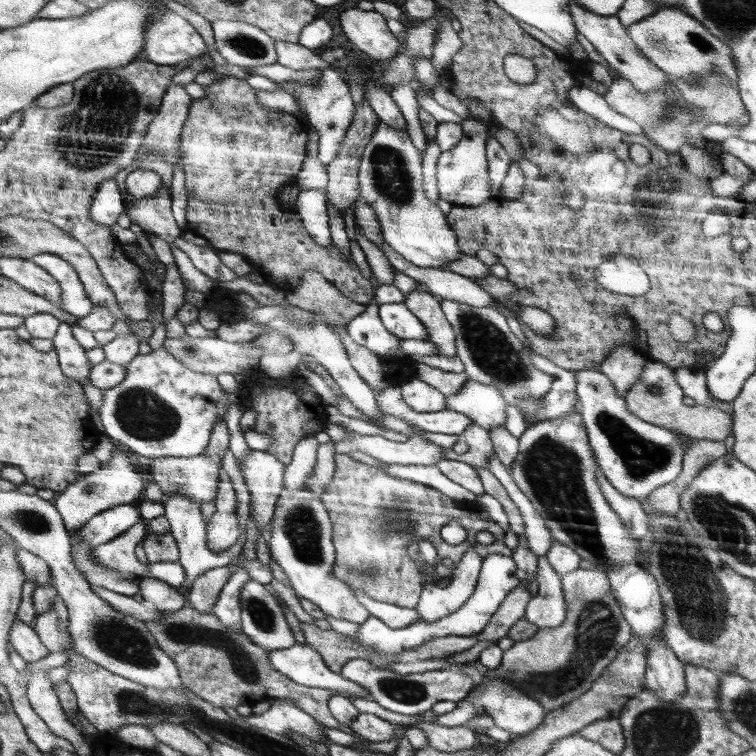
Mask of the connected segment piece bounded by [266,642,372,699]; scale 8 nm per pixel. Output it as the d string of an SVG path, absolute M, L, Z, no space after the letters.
M295 642L293 647L282 650L266 651L269 652L271 665L296 684L324 690L338 690L354 697L372 699L368 688L335 673L322 661L320 654L306 642L304 644Z

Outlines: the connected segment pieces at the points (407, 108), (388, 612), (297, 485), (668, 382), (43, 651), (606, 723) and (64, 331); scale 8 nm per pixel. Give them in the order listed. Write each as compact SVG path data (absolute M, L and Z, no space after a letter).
M400 82L400 84L392 86L388 91L391 94L392 100L394 100L400 112L404 115L405 121L407 122L405 129L410 132L413 145L418 148L420 156L424 158L428 140L420 124L418 116L419 102L417 101L412 84Z
M356 590L355 597L369 610L372 616L380 619L390 628L404 628L417 621L417 608L402 608L387 602L378 602L364 594L361 590Z
M306 436L296 444L291 462L286 465L286 471L284 471L282 488L288 491L305 488L306 480L316 465L318 448L319 445L314 436Z
M651 357L647 358L638 382L628 390L625 403L629 406L630 413L636 414L642 421L648 421L664 429L680 431L694 439L724 441L733 432L732 418L728 413L704 405L685 405L682 402L683 396L683 390L675 381L673 369Z
M19 618L11 631L11 642L29 663L40 662L52 653L44 644L34 625L30 625Z
M619 717L595 720L582 728L578 734L587 739L598 741L598 744L604 745L618 755L626 747L626 736Z
M62 322L58 334L53 338L55 349L61 357L64 372L82 384L91 376L94 365L88 359L88 349L76 338L73 325Z

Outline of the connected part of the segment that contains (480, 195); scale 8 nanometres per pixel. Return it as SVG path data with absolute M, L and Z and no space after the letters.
M476 118L464 119L461 127L464 133L462 140L449 151L441 152L438 157L435 172L437 189L439 198L443 198L446 202L475 207L494 198L491 194L486 156L486 141L490 136L490 127Z

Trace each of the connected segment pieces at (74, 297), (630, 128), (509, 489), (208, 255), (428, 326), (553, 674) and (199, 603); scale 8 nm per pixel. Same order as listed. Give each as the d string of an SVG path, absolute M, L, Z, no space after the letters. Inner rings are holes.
M42 253L33 258L36 264L51 272L62 285L63 309L76 317L84 318L92 314L94 302L88 294L84 281L76 267L56 253Z
M582 86L571 88L569 99L579 109L582 109L585 113L589 113L590 116L597 117L599 121L612 126L612 128L618 128L622 132L636 132L636 134L642 132L637 122L612 110L603 95L589 88Z
M495 453L492 460L488 461L487 469L502 484L502 487L518 507L525 524L526 546L528 546L530 554L534 554L537 558L546 556L555 540L553 534L545 525L544 519L537 513L528 497L518 489L512 476L506 470L507 468L496 458Z
M183 236L177 238L176 244L190 256L194 266L210 278L217 281L233 281L238 274L222 264L220 257L208 246L190 244Z
M423 288L410 292L403 303L424 325L428 342L436 344L440 356L456 356L455 334L441 309L441 298Z
M578 567L561 576L567 615L559 627L537 632L532 638L515 642L503 652L501 665L486 671L476 664L457 664L472 679L474 690L481 691L484 682L498 679L500 690L514 689L541 702L547 711L572 703L585 695L603 671L629 642L632 628L621 612L616 594L602 569Z
M226 567L210 568L193 582L189 590L188 606L198 612L212 613L231 570Z

